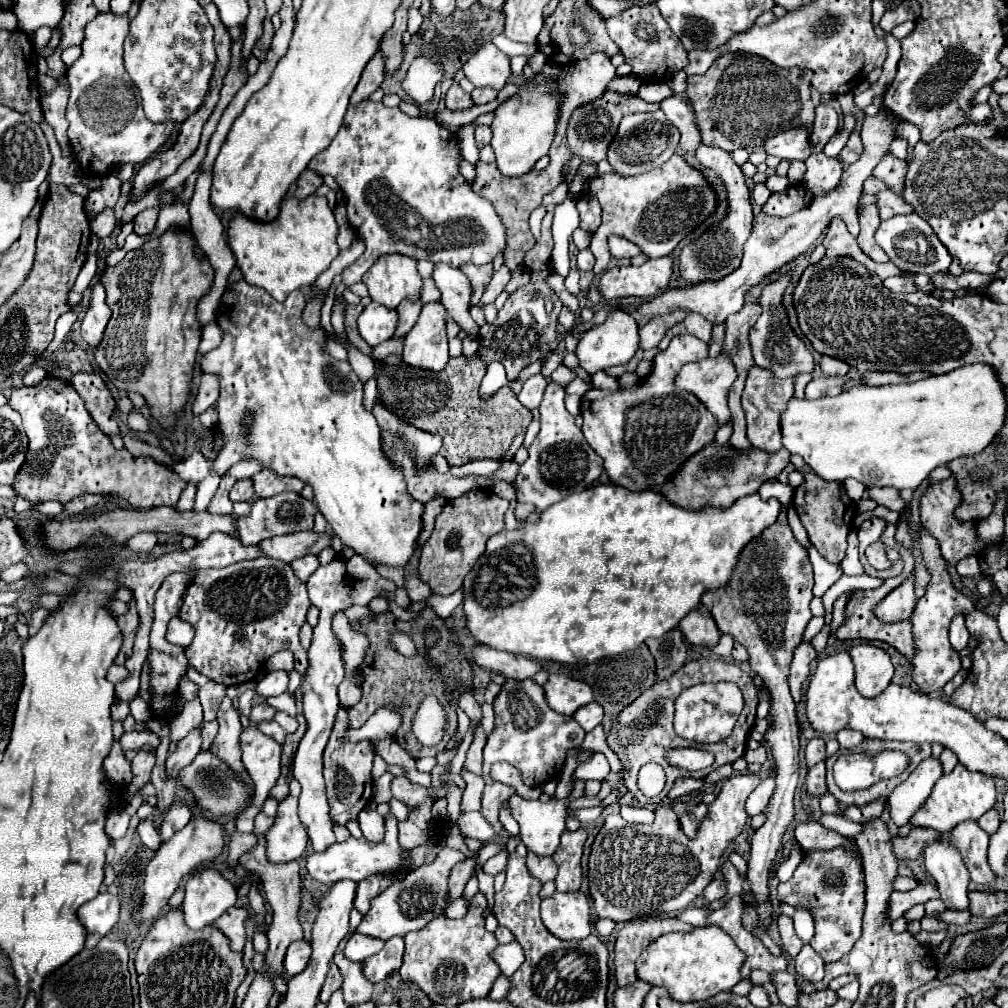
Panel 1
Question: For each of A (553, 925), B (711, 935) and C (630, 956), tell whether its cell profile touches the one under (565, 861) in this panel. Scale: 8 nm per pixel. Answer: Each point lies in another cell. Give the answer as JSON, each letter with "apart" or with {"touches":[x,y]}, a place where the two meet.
{"A":{"touches":[567,890]},"B":"apart","C":"apart"}

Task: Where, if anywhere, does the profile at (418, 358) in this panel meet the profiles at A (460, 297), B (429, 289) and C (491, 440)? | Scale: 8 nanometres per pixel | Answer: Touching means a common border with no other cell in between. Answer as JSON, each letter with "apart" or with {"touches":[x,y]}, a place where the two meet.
{"A":{"touches":[444,307]},"B":{"touches":[431,301]},"C":{"touches":[426,368]}}

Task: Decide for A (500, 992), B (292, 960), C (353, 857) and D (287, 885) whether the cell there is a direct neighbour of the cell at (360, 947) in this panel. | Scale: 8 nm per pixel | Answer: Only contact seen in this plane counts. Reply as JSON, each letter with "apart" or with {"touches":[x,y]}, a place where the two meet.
{"A":"apart","B":"apart","C":"apart","D":"apart"}

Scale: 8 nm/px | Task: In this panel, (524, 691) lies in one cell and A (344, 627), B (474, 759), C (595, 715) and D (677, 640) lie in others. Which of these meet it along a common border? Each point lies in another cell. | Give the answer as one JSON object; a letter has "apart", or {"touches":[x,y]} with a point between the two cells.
{"A":"apart","B":{"touches":[482,754]},"C":{"touches":[578,724]},"D":"apart"}

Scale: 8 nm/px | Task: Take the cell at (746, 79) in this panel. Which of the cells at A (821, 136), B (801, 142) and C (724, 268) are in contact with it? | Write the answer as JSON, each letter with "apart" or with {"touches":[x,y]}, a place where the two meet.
{"A":{"touches":[814,118]},"B":{"touches":[784,130]},"C":{"touches":[716,147]}}

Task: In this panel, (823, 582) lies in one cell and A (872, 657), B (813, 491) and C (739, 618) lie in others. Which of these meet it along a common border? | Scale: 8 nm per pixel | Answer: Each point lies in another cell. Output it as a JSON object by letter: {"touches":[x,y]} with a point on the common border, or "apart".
{"A":"apart","B":{"touches":[822,556]},"C":{"touches":[813,571]}}

